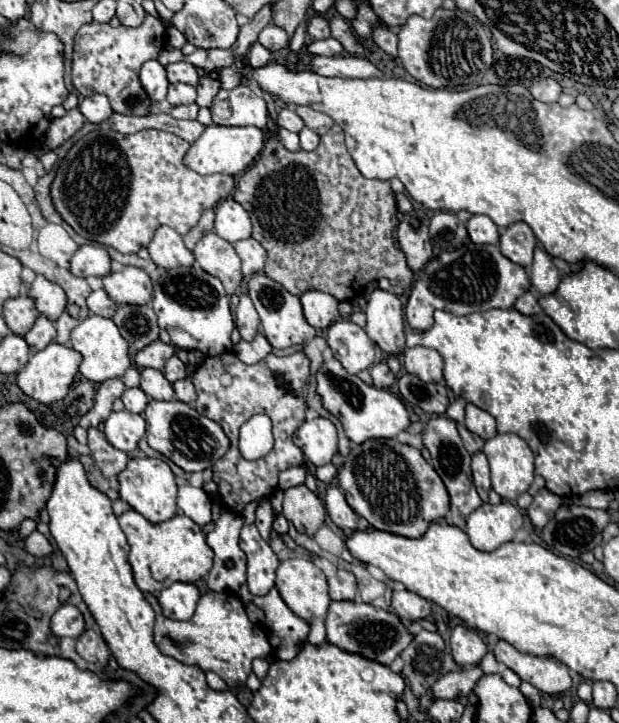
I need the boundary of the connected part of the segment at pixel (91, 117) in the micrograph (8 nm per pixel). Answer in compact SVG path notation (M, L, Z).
M91 95L81 99L79 103L79 111L83 113L83 117L89 123L101 123L103 119L109 119L113 115L109 101L105 99L105 95Z

